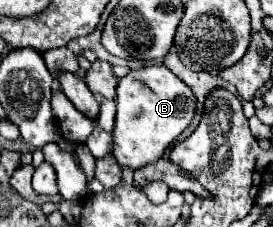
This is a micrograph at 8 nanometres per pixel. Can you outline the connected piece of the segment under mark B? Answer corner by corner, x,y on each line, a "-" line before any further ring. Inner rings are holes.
152,65
132,69
116,87
116,123
112,131
110,155
120,167
140,169
164,155
170,143
192,123
196,113
196,97
192,89
180,81
168,67

